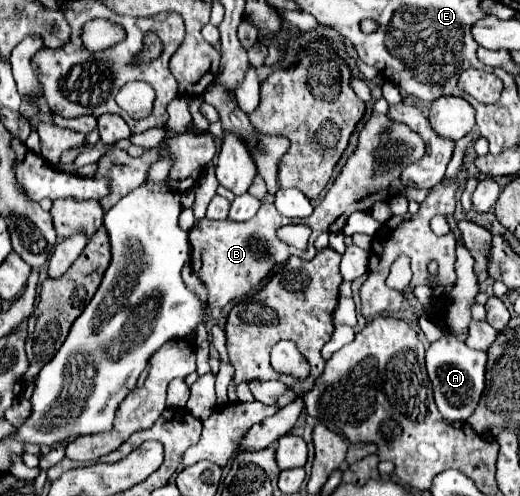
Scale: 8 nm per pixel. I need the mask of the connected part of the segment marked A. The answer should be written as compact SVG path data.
M445 335L433 341L427 349L427 373L433 385L433 395L439 413L445 421L465 421L477 407L481 393L485 389L485 371L487 371L487 351L471 349L455 335Z

